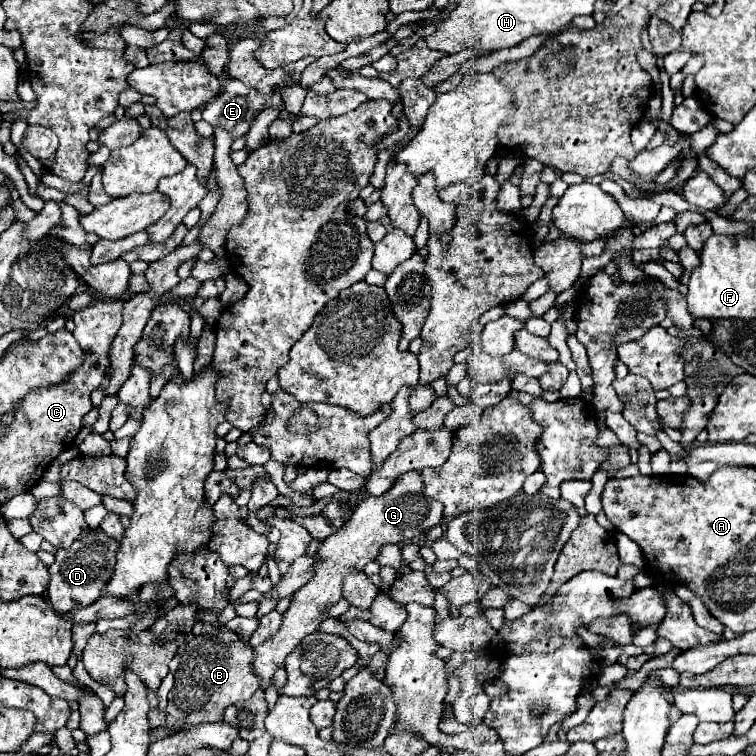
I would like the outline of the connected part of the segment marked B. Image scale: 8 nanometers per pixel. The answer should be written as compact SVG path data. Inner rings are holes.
M222 626L216 636L192 636L182 648L182 660L176 670L174 688L168 694L168 728L176 728L184 724L192 728L202 722L222 720L224 708L228 704L236 704L240 700L248 700L258 688L260 680L256 680L256 672L252 672L252 652L242 636L234 630Z

